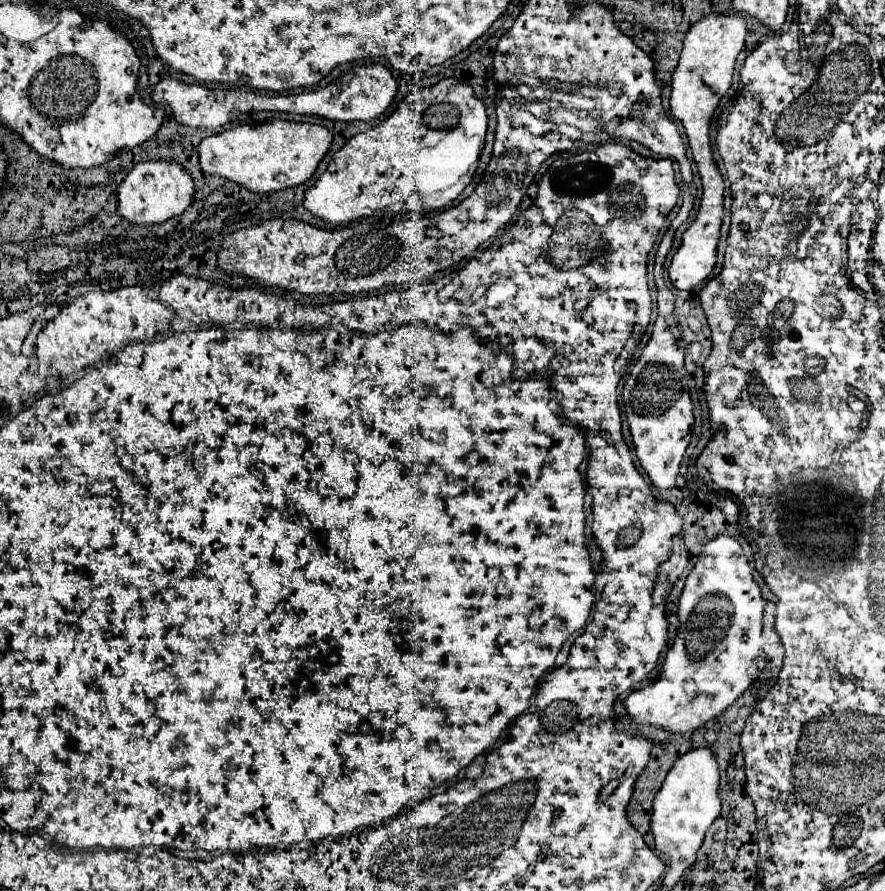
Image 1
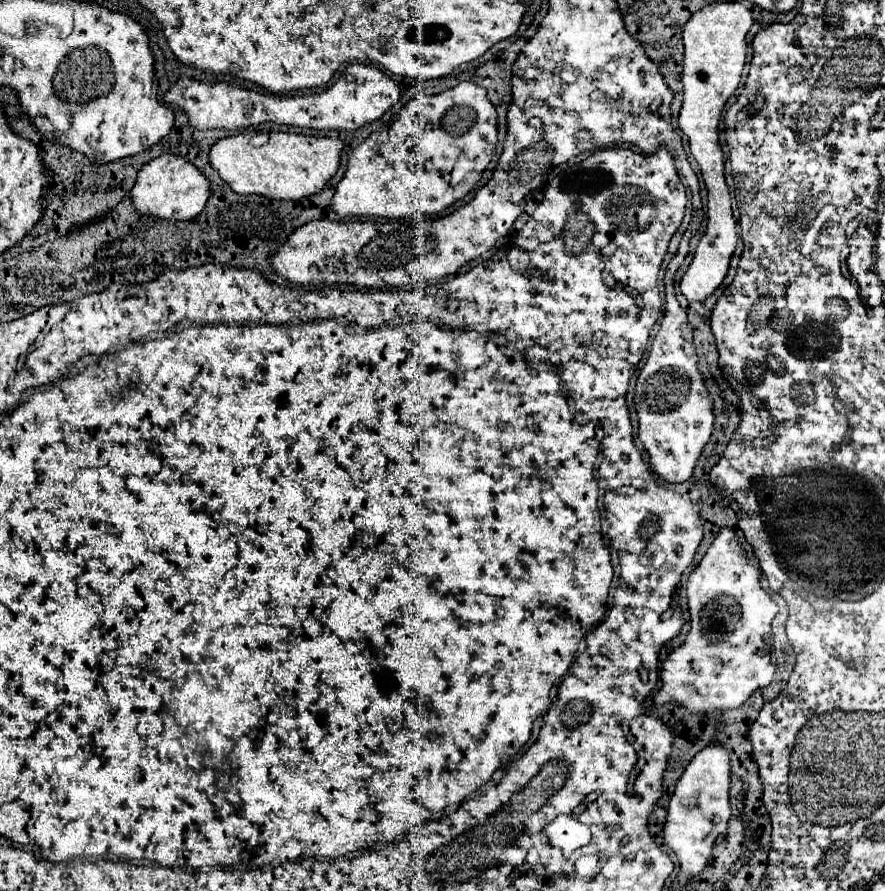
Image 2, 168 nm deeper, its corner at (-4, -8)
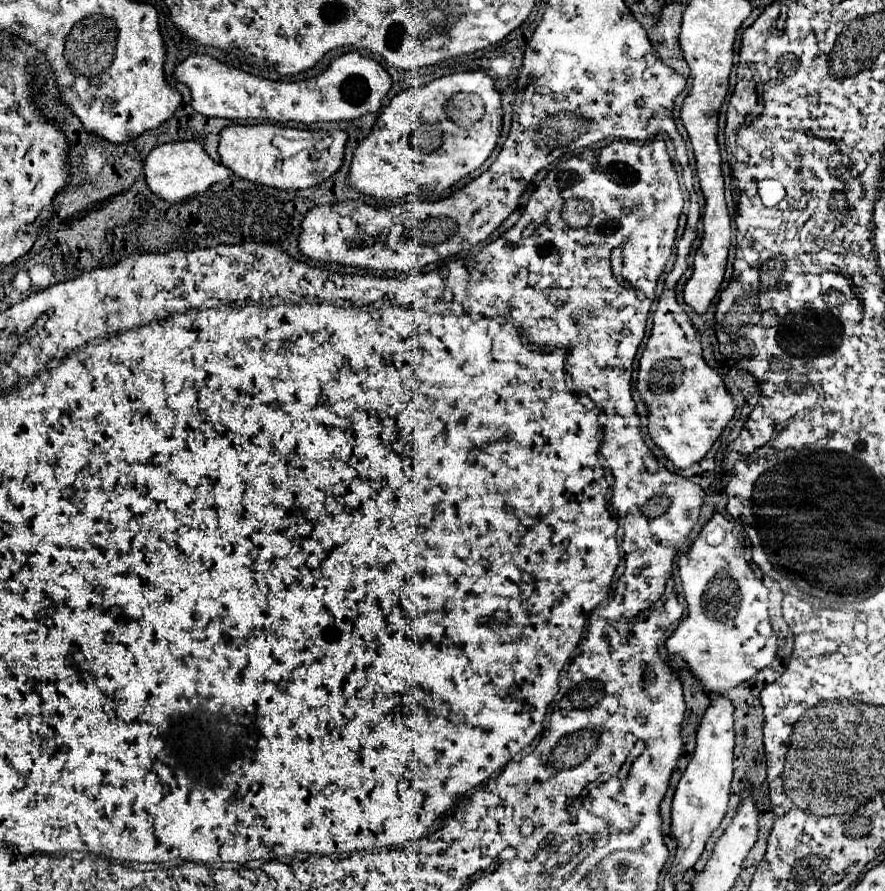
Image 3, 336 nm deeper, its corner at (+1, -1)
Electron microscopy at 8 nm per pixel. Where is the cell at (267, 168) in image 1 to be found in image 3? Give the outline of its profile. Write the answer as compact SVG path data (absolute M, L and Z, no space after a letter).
M266 123L257 125L234 124L222 129L220 145L218 145L222 165L230 167L238 177L254 181L254 183L270 185L276 189L306 189L306 187L314 187L314 185L320 185L322 181L326 181L330 175L334 175L340 169L340 165L344 161L344 147L346 147L348 135L340 129L312 131L310 135L316 137L316 145L312 149L298 153L292 159L282 161L280 165L276 165L278 149L272 145L274 135L282 135L280 125L266 125Z

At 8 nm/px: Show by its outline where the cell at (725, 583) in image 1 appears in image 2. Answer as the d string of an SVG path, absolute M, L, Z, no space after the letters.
M723 528L699 566L691 572L687 582L691 630L683 646L667 656L661 672L661 690L653 698L653 708L673 704L685 708L693 714L723 712L739 708L755 690L765 688L773 680L773 640L771 640L771 620L777 614L777 604L761 588L761 570L751 546L739 536L737 530Z

